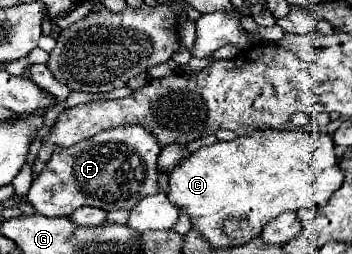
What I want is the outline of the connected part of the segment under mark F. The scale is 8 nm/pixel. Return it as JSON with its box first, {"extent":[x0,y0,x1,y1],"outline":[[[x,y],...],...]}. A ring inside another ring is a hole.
{"extent":[28,125,162,217],"outline":[[[122,125],[102,131],[68,149],[58,149],[46,163],[44,171],[34,179],[28,201],[40,215],[66,217],[82,205],[100,207],[104,211],[132,209],[146,195],[160,193],[158,155],[162,147],[156,137],[142,125]]]}

